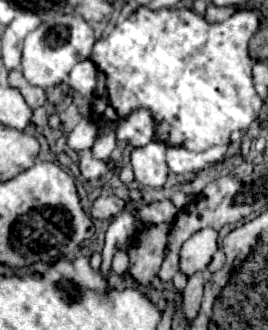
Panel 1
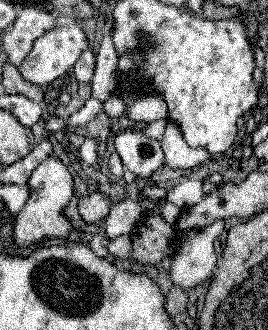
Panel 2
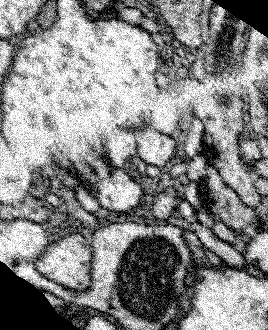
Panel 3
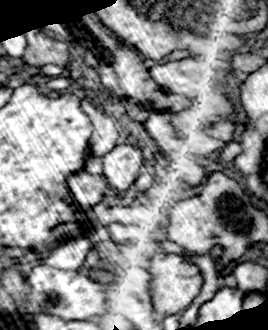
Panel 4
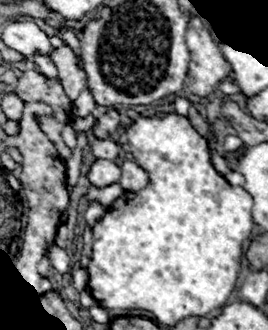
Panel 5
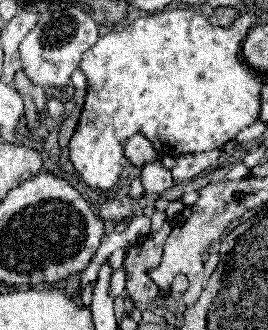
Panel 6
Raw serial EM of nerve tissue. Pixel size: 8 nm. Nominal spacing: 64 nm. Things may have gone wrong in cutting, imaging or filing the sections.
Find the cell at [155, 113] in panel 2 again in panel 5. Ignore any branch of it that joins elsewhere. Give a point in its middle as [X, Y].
[133, 179]

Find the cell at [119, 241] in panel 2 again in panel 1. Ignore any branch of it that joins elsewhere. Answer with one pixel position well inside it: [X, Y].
[121, 262]

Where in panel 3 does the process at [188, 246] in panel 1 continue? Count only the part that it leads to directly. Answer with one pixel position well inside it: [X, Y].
[250, 153]

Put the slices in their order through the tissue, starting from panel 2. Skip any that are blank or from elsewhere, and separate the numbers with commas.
2, 4, 1, 3, 6, 5

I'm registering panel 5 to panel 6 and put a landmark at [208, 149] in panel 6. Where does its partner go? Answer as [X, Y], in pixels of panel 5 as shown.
[99, 232]

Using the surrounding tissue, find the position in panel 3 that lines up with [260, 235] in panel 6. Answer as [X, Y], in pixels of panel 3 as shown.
[267, 91]

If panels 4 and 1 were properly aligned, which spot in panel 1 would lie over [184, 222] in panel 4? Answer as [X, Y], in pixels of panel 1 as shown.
[55, 180]

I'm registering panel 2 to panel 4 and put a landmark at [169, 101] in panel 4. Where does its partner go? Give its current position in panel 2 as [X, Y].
[182, 230]

